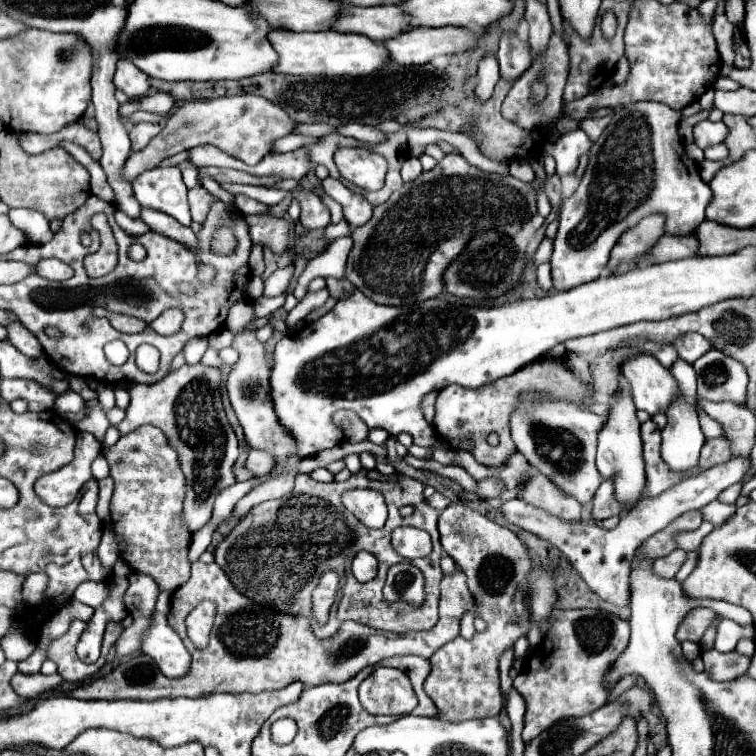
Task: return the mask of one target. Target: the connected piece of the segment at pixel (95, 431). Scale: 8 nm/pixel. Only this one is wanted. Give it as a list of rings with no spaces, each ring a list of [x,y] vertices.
[[[96,403],[96,405],[92,405],[92,409],[86,413],[86,417],[84,417],[80,423],[76,423],[76,429],[78,429],[78,431],[88,431],[88,433],[92,433],[92,435],[102,443],[108,425],[110,425],[110,421],[106,419],[106,415],[102,413],[102,409],[100,409],[98,403]]]

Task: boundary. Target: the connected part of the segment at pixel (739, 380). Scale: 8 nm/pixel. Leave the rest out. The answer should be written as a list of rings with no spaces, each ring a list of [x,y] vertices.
[[[712,349],[694,363],[694,369],[698,373],[700,397],[746,405],[748,373],[740,361],[724,355],[718,349]]]

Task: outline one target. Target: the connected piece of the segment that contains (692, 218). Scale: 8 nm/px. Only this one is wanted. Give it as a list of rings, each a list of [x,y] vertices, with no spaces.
[[[636,101],[614,111],[610,125],[590,149],[590,163],[578,189],[562,203],[560,227],[554,239],[554,253],[550,259],[556,291],[572,289],[598,279],[606,271],[610,249],[614,247],[618,237],[624,231],[636,227],[646,215],[664,215],[666,235],[688,235],[704,221],[704,209],[710,203],[712,191],[700,179],[698,165],[694,165],[690,157],[688,161],[684,157],[686,151],[678,135],[678,121],[680,111],[674,111],[668,105],[656,101]]]

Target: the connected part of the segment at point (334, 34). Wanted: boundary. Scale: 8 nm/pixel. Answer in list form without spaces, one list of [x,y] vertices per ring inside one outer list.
[[[274,29],[268,33],[270,45],[278,53],[272,73],[282,75],[326,75],[326,77],[362,77],[380,69],[388,61],[386,49],[368,39],[366,35],[356,33],[338,33],[338,31],[316,31],[316,33],[292,33],[286,29]]]

